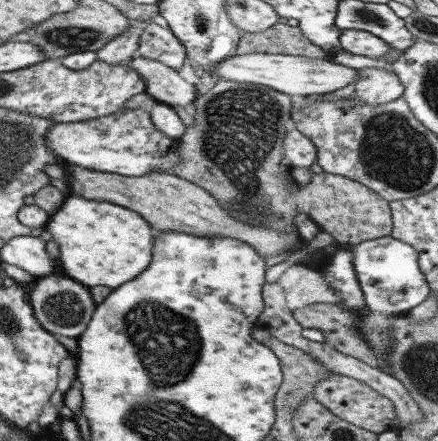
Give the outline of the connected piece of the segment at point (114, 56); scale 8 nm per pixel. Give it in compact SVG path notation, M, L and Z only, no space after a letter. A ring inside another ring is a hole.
M131 20L131 27L116 35L107 45L97 52L97 61L109 65L130 66L139 48L140 35L147 27L145 21Z

